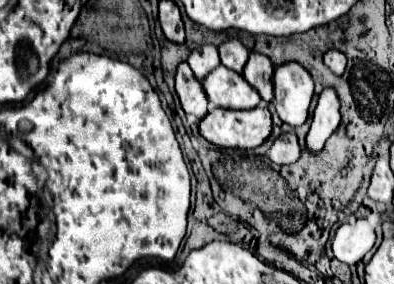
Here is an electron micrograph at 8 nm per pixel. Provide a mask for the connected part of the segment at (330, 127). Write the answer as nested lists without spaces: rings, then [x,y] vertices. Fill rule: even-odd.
[[[325,88],[319,96],[317,108],[313,112],[311,130],[307,134],[307,148],[309,152],[319,152],[327,138],[337,130],[341,114],[339,114],[341,102],[335,88]]]

